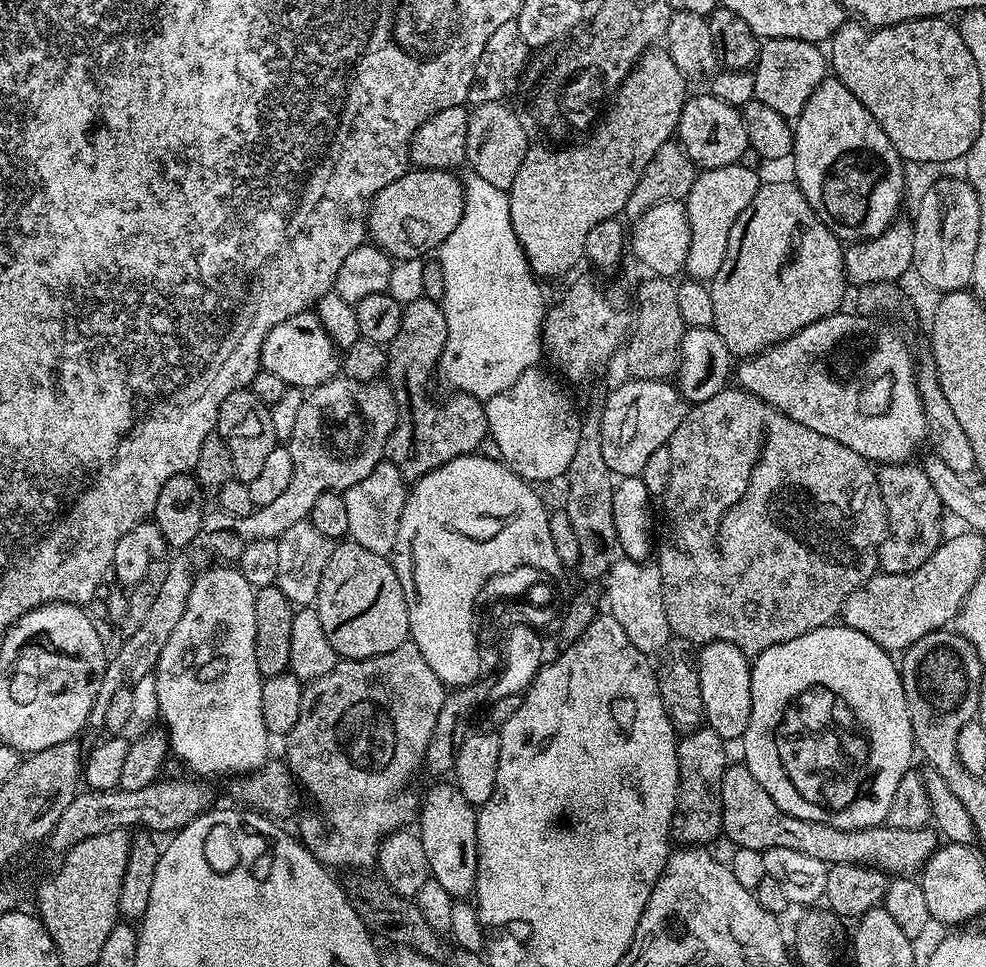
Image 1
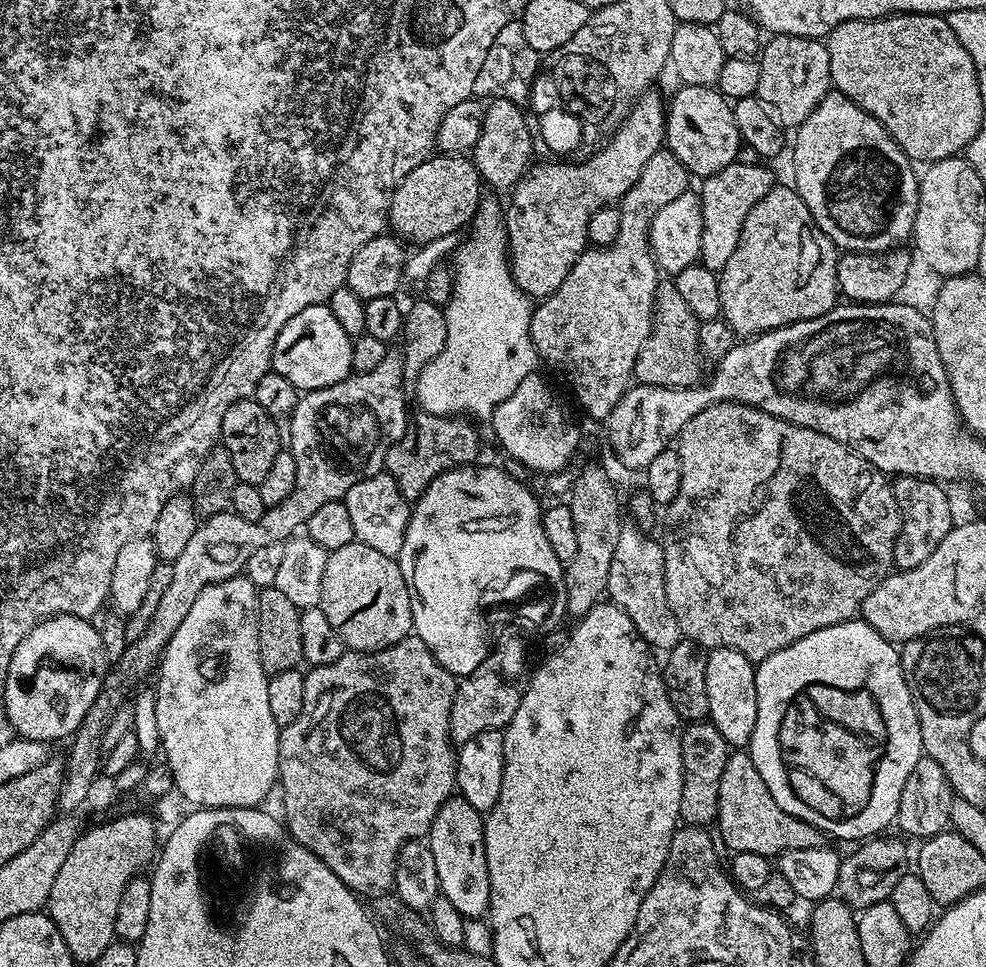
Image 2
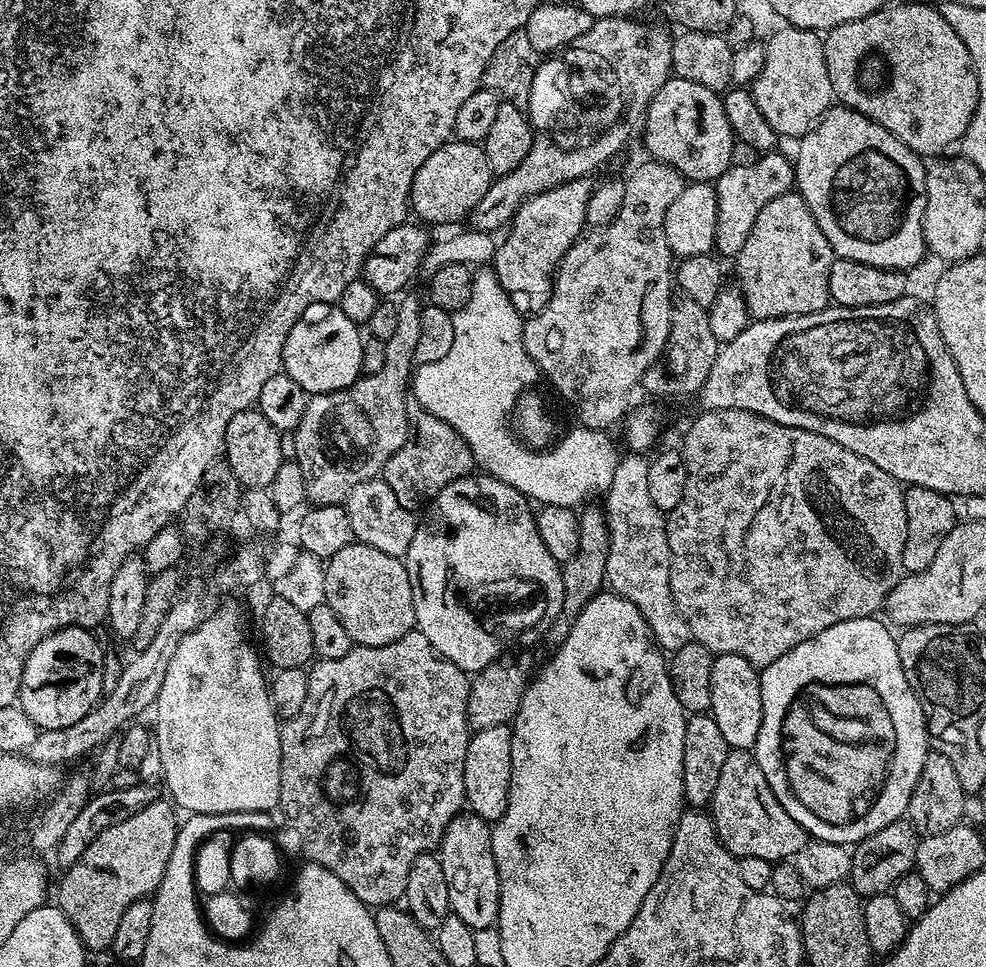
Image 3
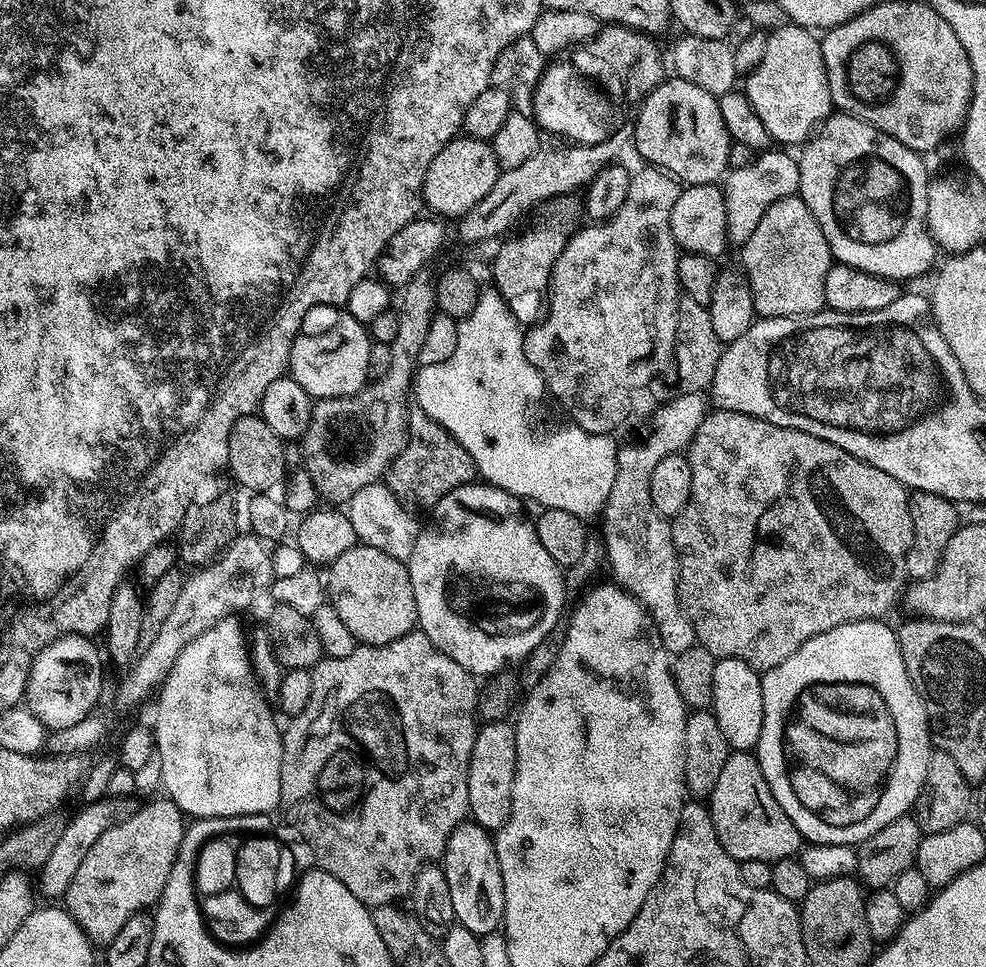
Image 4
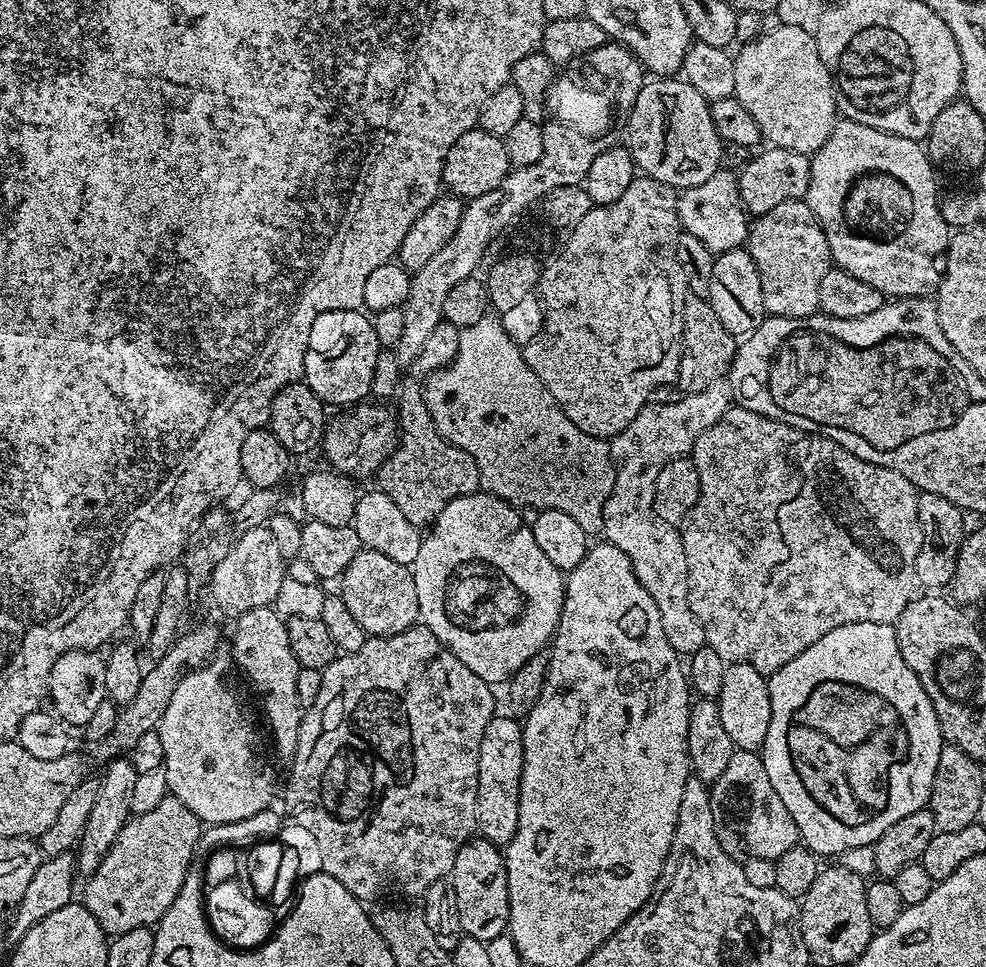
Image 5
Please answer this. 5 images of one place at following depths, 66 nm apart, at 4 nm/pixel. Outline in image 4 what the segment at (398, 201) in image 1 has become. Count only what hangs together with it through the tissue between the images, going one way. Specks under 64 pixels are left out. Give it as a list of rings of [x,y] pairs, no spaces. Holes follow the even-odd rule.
[[[467,134],[457,135],[455,140],[446,142],[446,146],[438,150],[434,162],[430,162],[424,179],[423,203],[427,207],[429,204],[433,208],[429,209],[441,217],[462,217],[472,206],[476,206],[485,198],[501,171],[500,163],[489,141],[479,140]]]

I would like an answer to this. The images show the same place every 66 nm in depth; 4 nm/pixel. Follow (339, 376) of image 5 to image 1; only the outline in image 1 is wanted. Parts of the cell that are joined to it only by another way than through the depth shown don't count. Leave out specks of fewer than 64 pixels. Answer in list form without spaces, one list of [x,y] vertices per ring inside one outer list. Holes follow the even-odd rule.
[[[315,311],[299,312],[274,326],[262,342],[260,367],[270,374],[278,374],[285,386],[292,384],[301,390],[316,388],[337,375],[342,360],[336,344],[332,340]]]

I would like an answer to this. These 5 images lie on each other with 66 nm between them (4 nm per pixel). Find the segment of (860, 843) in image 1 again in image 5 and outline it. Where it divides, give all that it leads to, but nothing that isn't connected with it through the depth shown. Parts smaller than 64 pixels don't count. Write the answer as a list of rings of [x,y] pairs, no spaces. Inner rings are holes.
[[[736,751],[722,778],[713,782],[710,791],[710,810],[714,810],[714,830],[718,834],[718,842],[722,842],[732,856],[770,858],[775,861],[786,854],[786,850],[801,843],[798,826],[794,818],[790,818],[790,810],[786,810],[774,786],[770,786],[766,766],[757,753]]]

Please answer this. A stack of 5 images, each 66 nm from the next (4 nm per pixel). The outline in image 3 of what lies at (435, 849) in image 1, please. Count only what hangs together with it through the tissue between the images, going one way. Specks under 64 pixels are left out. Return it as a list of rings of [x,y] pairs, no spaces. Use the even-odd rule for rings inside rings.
[[[461,811],[452,819],[450,826],[446,826],[440,839],[438,857],[446,874],[451,915],[462,918],[462,922],[473,930],[493,927],[500,909],[500,883],[498,866],[494,862],[491,827],[472,811]]]

